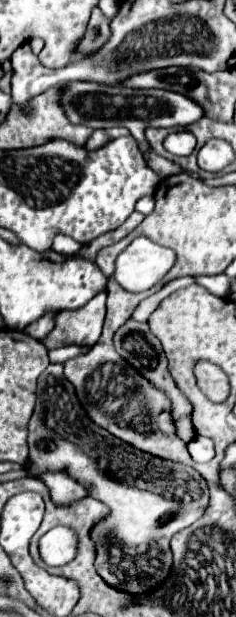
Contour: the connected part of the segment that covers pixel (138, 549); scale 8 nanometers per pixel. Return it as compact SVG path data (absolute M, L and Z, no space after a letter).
M48 365L44 369L44 373L40 375L38 379L38 387L36 387L36 407L34 407L34 413L32 413L32 423L30 423L30 435L28 435L28 447L30 447L30 453L28 453L28 461L24 465L18 465L18 469L24 469L24 471L32 471L32 475L36 475L36 471L68 471L68 475L72 475L76 481L84 483L84 487L88 487L88 495L102 501L106 507L108 507L108 517L104 519L104 527L92 527L92 541L94 541L94 549L96 549L96 571L102 575L102 579L108 583L108 585L114 585L116 589L124 589L128 593L144 593L144 591L150 591L154 589L170 571L170 561L172 561L172 553L170 553L170 545L168 541L172 539L174 533L178 533L180 529L192 525L200 515L202 511L206 509L206 503L208 503L208 487L206 487L206 481L200 477L198 471L194 471L192 467L186 467L186 465L180 465L180 463L172 463L172 461L166 461L166 459L160 459L160 457L154 457L154 455L148 455L148 453L142 453L130 445L124 445L120 439L112 437L108 431L100 429L98 425L94 425L90 421L90 417L86 415L86 411L82 409L76 393L74 393L74 387L72 383L64 377L64 367L62 365Z

